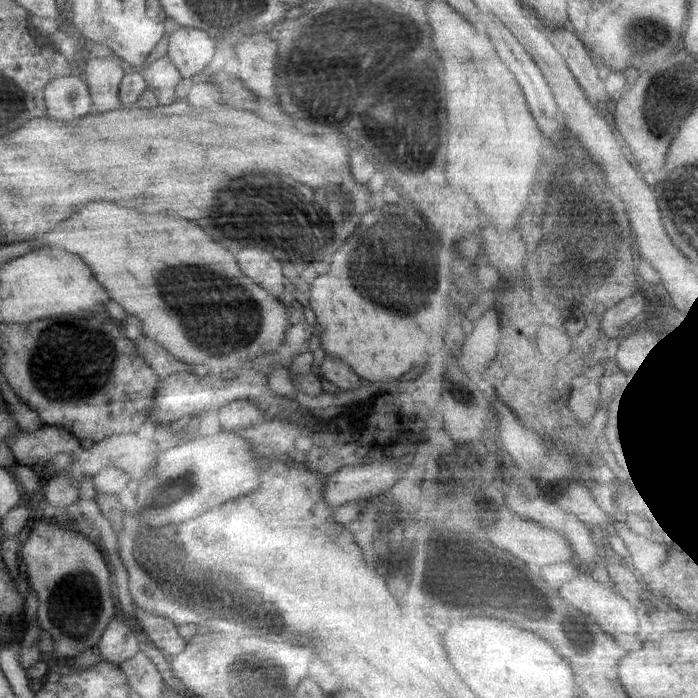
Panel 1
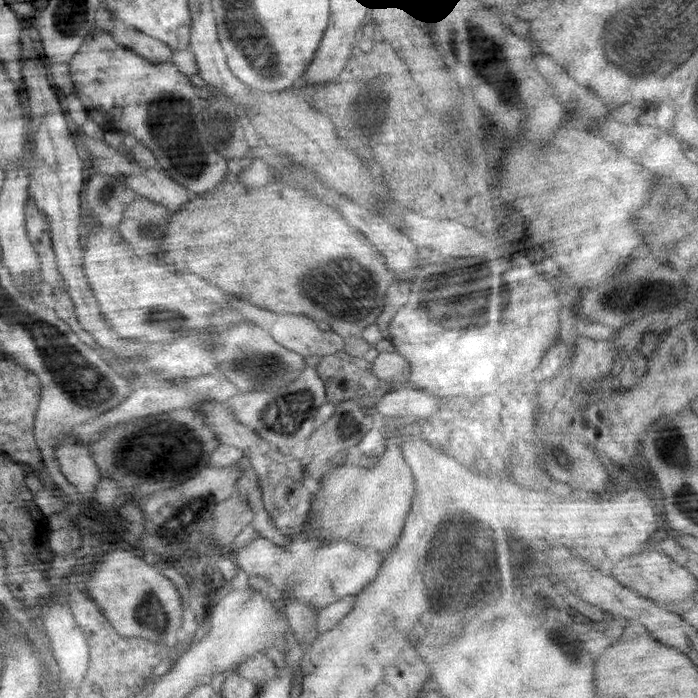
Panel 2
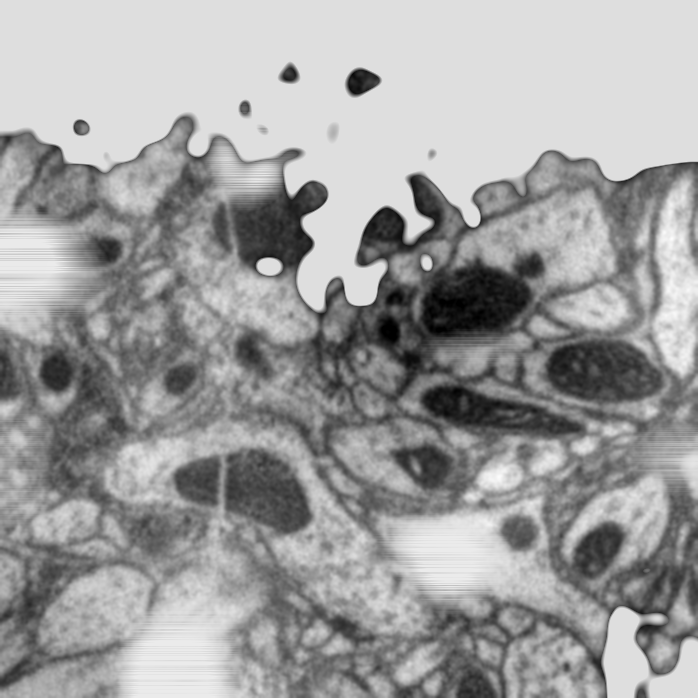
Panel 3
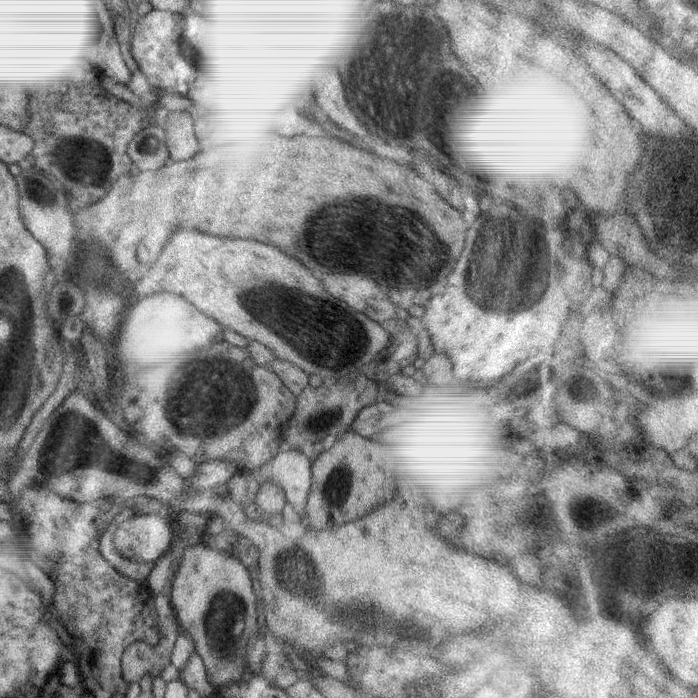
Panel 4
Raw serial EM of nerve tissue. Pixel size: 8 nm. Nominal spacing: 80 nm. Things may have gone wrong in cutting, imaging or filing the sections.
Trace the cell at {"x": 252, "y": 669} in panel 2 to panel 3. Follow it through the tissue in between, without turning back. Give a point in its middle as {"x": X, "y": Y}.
{"x": 478, "y": 608}

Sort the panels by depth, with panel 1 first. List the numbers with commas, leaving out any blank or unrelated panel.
1, 4, 3, 2

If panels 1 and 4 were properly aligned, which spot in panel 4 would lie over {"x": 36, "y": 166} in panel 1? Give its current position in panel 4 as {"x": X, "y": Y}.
{"x": 127, "y": 215}

